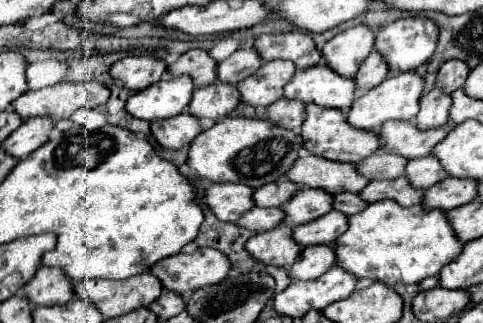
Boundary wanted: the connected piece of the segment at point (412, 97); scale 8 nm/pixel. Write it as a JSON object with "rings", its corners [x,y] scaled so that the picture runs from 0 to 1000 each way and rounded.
{"rings":[[[834,223],[834,229],[814,229],[789,254],[789,266],[776,266],[747,303],[739,303],[718,353],[718,372],[727,390],[760,409],[776,409],[789,396],[793,378],[801,372],[830,372],[830,378],[855,378],[863,347],[867,347],[867,303],[876,279],[876,241],[863,235],[859,223]]]}

